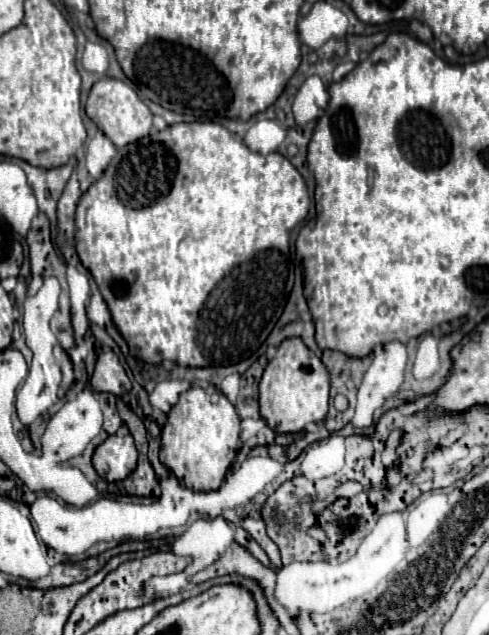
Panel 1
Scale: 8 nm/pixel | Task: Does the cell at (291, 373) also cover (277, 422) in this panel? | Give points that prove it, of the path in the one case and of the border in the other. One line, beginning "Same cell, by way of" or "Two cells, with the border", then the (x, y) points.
Same cell, by way of (284, 397)

